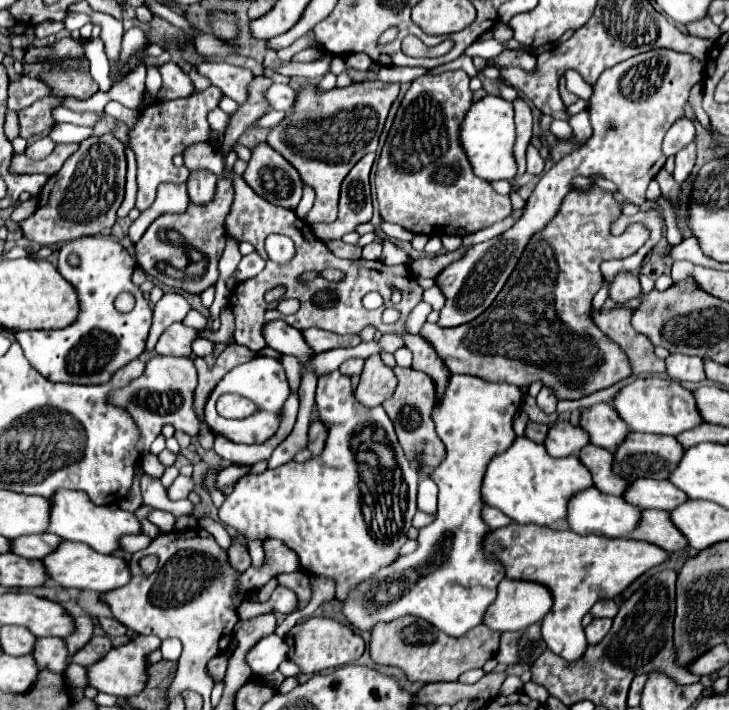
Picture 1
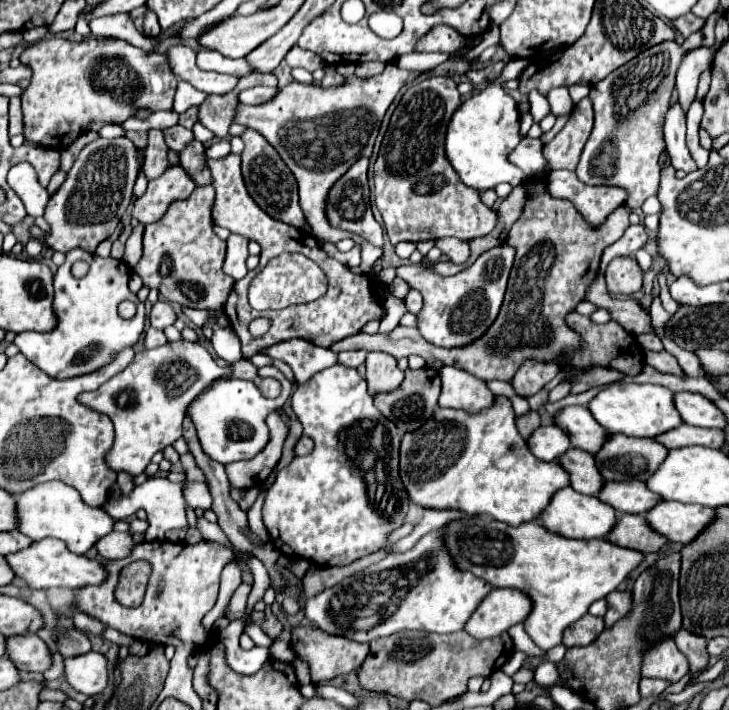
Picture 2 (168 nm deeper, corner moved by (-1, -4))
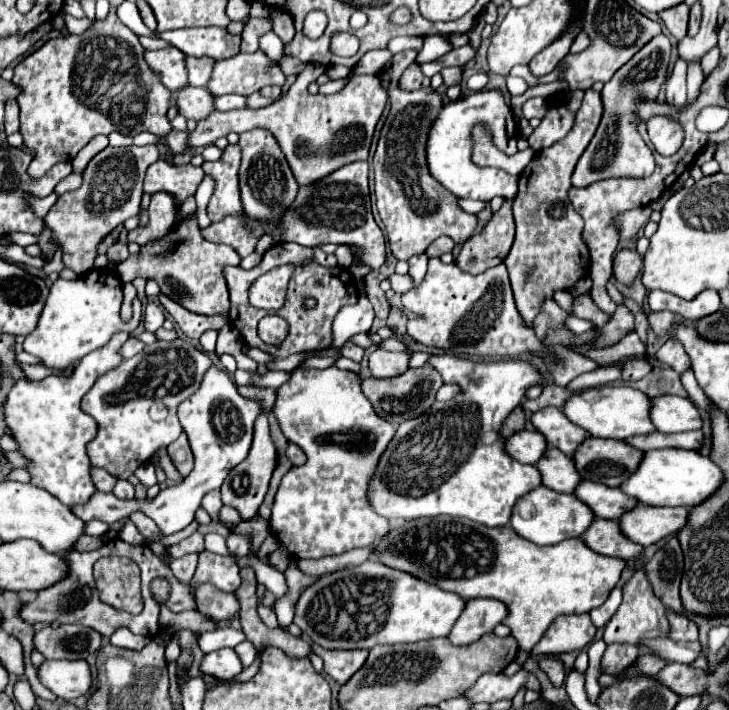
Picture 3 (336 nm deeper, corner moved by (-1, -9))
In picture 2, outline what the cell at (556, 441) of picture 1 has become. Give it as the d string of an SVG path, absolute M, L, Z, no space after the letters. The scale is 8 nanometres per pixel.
M539 426L527 444L533 456L537 456L543 462L559 460L561 454L565 454L571 448L569 436L557 426Z

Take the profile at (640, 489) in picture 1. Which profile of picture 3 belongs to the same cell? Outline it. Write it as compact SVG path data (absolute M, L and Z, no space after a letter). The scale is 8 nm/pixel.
M579 481L573 493L599 519L617 519L625 513L625 509L633 509L637 505L637 501L629 499L619 487L611 489L593 481Z

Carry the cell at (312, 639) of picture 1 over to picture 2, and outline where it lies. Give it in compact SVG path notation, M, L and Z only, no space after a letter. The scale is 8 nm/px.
M299 626L299 628L293 628L293 630L291 630L291 648L293 648L293 652L297 650L297 656L299 656L303 662L307 662L307 666L309 666L309 670L311 670L311 680L313 680L315 684L357 670L357 668L365 662L365 658L367 658L367 654L369 654L369 644L351 642L351 640L345 638L345 636L327 634L327 632L323 632L321 628L315 628L315 626Z

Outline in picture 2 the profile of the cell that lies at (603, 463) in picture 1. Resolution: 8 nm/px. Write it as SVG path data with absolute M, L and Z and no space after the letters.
M571 448L559 458L559 464L565 466L565 470L571 474L571 488L587 496L597 496L601 492L605 480L595 466L593 454Z

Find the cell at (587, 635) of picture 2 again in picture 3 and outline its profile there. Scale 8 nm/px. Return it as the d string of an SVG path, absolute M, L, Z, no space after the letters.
M589 613L561 615L549 625L543 639L533 647L533 653L559 655L559 653L569 653L569 651L581 651L593 641L595 631L597 629L593 627Z

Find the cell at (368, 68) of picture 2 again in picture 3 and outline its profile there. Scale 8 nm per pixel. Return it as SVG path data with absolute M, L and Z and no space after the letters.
M429 35L425 37L425 43L423 43L423 49L417 57L417 63L427 63L427 61L435 61L439 57L443 57L445 53L449 53L453 47L449 43L447 37L441 37L441 35Z

